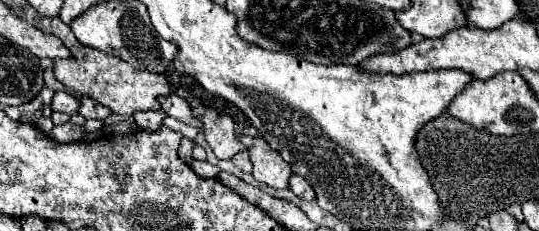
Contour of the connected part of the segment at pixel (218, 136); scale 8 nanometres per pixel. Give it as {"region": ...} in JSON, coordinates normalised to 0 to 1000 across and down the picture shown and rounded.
{"region":[[[365,463],[358,489],[377,532],[380,610],[403,688],[429,688],[436,662],[455,645],[455,628],[436,593],[436,532],[425,498],[410,498],[391,463]]]}

